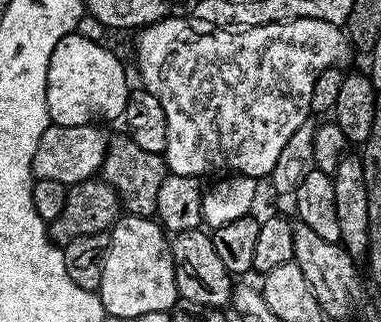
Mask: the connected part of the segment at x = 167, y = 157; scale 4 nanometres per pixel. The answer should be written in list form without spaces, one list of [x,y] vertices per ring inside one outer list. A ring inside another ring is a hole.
[[[174,17],[151,23],[135,35],[136,66],[144,81],[141,82],[143,89],[158,96],[162,112],[166,112],[168,131],[163,155],[168,173],[200,178],[215,170],[224,170],[220,172],[267,179],[274,164],[278,164],[278,156],[282,156],[282,148],[286,148],[286,140],[309,121],[314,80],[324,70],[347,60],[350,51],[347,33],[326,20],[292,18],[289,22],[216,28],[208,32],[212,34],[199,34],[191,21]]]

